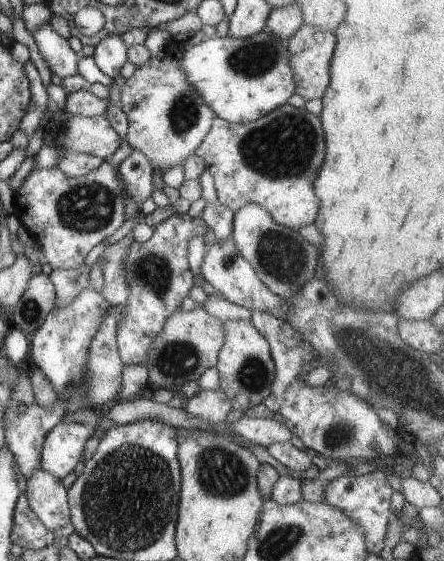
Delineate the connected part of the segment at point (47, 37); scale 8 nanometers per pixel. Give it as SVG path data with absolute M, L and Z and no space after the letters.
M48 23L37 30L33 38L53 76L65 78L80 74L78 64L81 54L74 52L69 47L68 40L52 30L51 24Z

